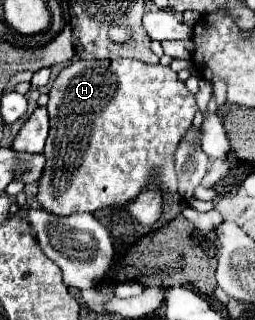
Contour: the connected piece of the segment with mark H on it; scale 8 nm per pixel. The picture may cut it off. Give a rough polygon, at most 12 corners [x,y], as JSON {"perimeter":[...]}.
{"perimeter":[[169,66],[55,78],[37,200],[69,216],[177,192],[197,112]]}

